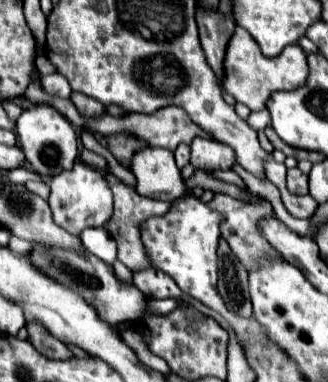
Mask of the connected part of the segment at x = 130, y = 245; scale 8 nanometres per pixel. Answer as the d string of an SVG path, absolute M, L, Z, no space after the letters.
M107 174L109 186L113 190L115 196L115 212L109 220L109 234L113 236L113 240L117 242L117 258L123 262L132 271L139 271L151 267L150 261L147 257L147 250L141 242L141 224L147 218L153 216L165 216L169 212L169 202L161 202L161 200L149 200L143 196L137 196L135 188L121 184L115 176Z

